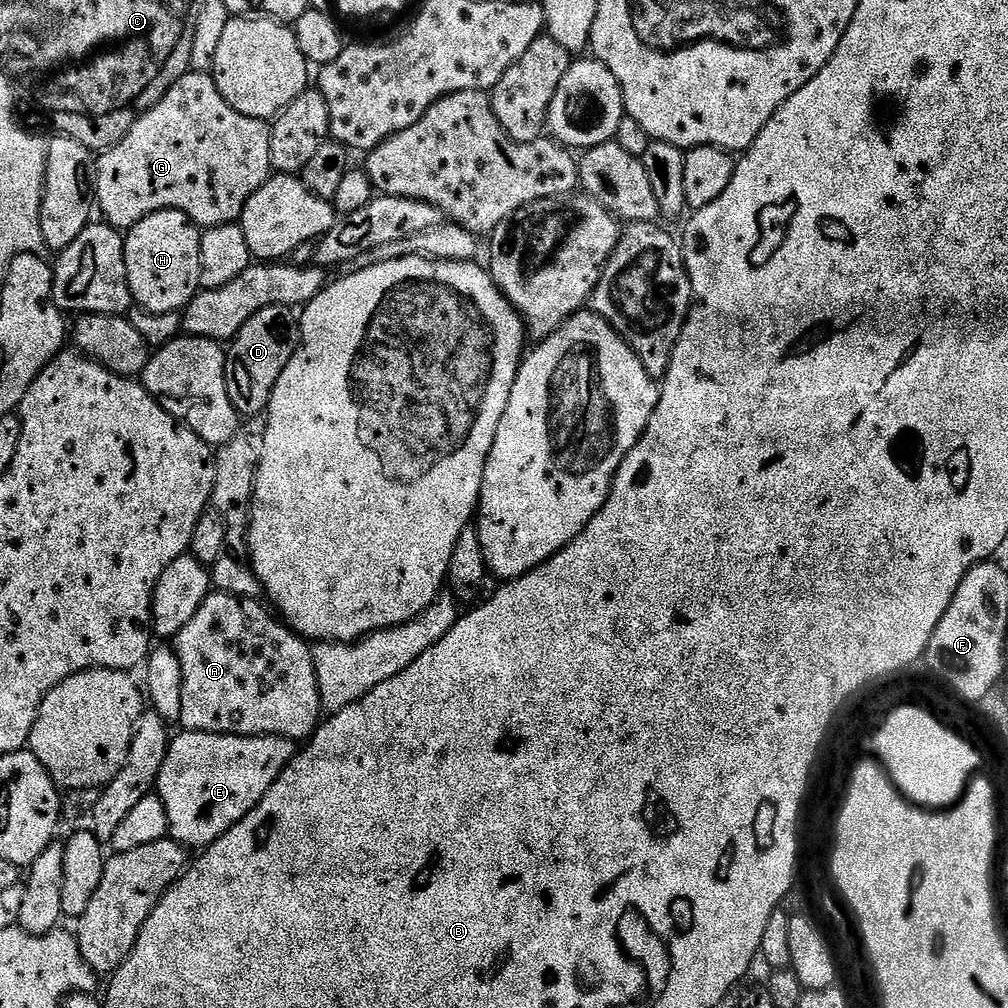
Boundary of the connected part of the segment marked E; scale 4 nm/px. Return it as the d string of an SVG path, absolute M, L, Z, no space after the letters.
M187 730L181 733L181 736L171 737L160 776L156 780L155 791L166 806L171 839L189 849L204 850L222 834L226 834L226 830L234 827L247 812L254 810L254 806L258 806L266 790L274 786L274 782L280 777L284 767L292 761L298 748L284 736L227 736Z

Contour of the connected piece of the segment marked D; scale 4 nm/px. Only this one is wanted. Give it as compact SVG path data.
M270 306L266 310L258 310L242 330L230 341L226 348L226 390L230 394L230 402L234 402L236 411L244 418L256 418L267 409L270 398L274 394L274 386L286 370L290 358L296 353L296 345L300 342L300 330L293 309L282 306Z

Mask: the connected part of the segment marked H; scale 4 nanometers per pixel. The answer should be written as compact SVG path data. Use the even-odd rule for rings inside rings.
M173 208L150 214L124 236L126 278L132 299L147 312L180 312L201 291L200 238L198 225L186 214Z

